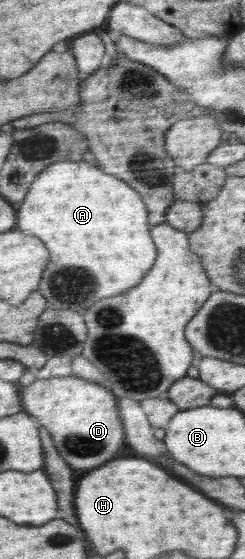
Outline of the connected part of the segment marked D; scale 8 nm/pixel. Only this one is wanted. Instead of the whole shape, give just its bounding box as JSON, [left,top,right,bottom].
[20,374,127,470]

